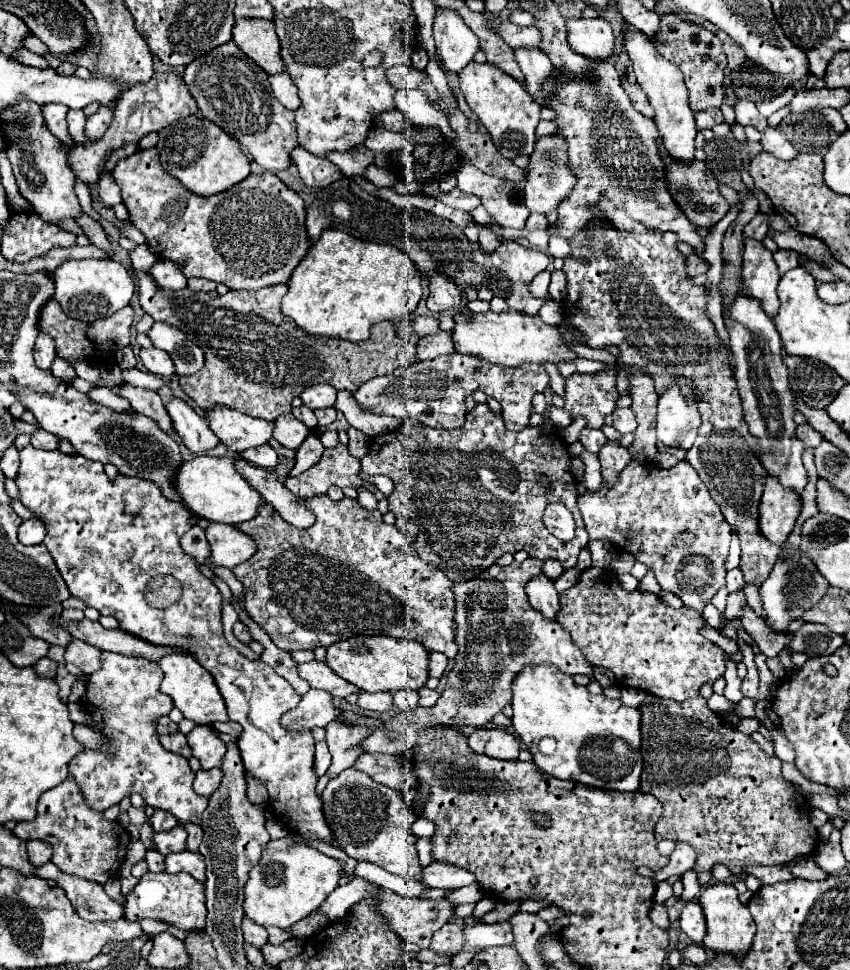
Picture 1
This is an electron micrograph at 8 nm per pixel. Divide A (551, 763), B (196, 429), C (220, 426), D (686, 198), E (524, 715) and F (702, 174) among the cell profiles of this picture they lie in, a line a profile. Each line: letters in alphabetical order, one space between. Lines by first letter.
A E
B
C
D F

